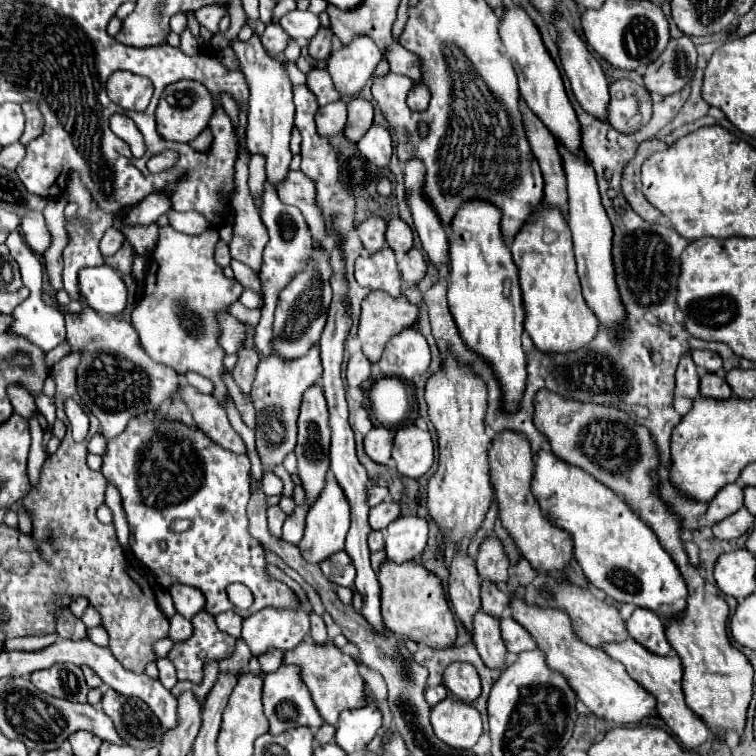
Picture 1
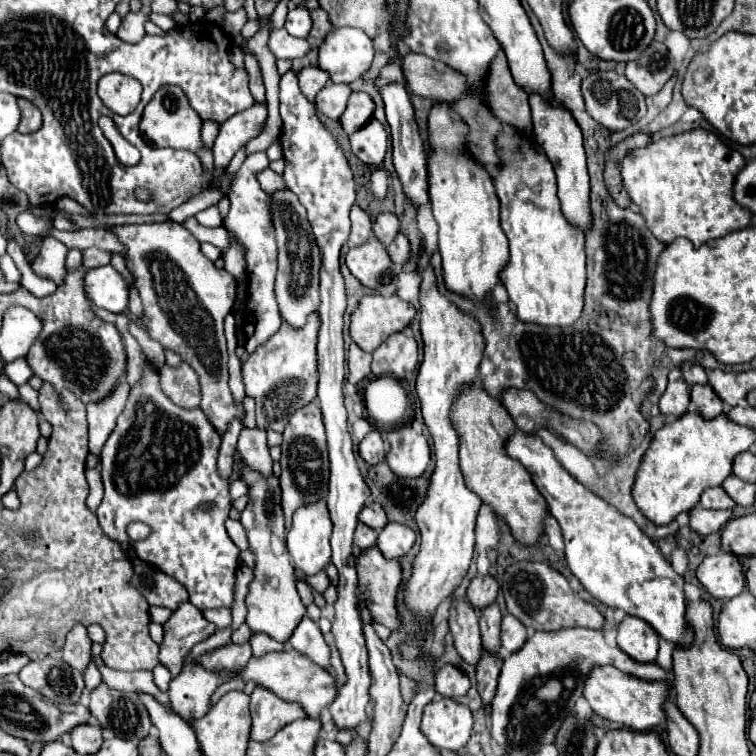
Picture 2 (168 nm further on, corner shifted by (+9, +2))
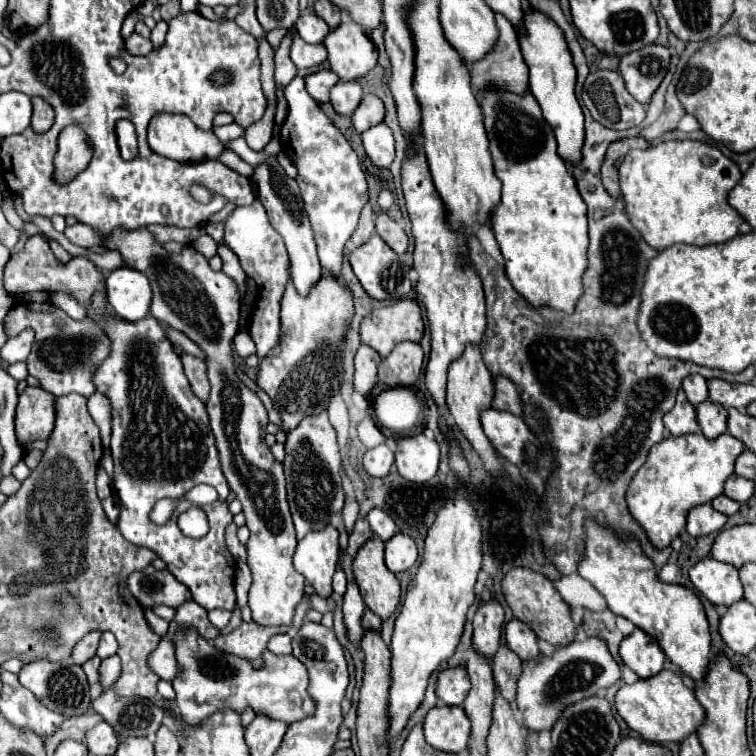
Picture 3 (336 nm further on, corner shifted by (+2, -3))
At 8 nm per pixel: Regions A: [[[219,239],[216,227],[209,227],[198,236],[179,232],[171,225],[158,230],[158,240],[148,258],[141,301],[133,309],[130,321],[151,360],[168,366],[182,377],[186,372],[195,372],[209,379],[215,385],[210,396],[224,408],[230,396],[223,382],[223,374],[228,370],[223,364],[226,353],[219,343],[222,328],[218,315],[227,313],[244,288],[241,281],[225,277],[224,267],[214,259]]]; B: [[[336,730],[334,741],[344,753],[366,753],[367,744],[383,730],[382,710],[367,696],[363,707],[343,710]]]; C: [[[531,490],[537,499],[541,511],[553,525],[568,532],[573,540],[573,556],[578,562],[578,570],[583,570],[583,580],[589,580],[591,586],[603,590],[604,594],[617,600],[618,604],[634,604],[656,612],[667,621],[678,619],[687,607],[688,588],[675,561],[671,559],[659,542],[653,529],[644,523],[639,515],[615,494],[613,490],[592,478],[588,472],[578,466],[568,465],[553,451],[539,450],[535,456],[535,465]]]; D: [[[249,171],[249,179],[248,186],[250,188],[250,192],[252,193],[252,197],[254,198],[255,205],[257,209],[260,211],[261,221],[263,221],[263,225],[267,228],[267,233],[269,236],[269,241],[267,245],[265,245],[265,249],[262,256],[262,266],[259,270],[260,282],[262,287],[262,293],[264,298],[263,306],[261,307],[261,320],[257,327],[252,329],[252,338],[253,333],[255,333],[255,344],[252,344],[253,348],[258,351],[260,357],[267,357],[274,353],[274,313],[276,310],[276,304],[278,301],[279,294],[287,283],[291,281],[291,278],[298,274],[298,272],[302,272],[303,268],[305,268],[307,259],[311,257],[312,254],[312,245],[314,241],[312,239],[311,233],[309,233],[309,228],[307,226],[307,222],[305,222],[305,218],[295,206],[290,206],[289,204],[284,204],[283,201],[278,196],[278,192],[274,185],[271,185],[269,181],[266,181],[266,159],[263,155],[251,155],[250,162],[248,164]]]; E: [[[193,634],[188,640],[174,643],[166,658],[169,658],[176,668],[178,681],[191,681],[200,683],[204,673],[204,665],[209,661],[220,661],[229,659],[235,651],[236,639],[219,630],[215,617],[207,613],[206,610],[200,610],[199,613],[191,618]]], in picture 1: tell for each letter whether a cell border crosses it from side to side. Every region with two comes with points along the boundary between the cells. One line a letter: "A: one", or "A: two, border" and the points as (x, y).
A: one
B: one
C: one
D: two, border (265, 180), (260, 193), (259, 209)
E: one

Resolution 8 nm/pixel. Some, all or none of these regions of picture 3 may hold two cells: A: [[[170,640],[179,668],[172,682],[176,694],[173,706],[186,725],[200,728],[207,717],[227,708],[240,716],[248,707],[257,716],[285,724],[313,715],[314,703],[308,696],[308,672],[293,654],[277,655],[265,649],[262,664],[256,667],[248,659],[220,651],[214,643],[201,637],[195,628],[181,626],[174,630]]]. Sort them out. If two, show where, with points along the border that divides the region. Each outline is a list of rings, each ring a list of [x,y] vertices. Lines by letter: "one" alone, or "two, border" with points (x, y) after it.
A: one

